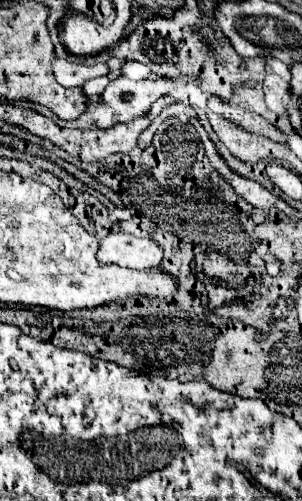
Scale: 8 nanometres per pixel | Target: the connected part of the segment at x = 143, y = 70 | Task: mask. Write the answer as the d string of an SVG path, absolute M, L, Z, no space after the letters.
M130 62L130 64L126 64L124 68L124 76L126 78L132 78L132 80L142 80L142 78L150 78L150 68L146 66L146 64L142 64L142 62Z

